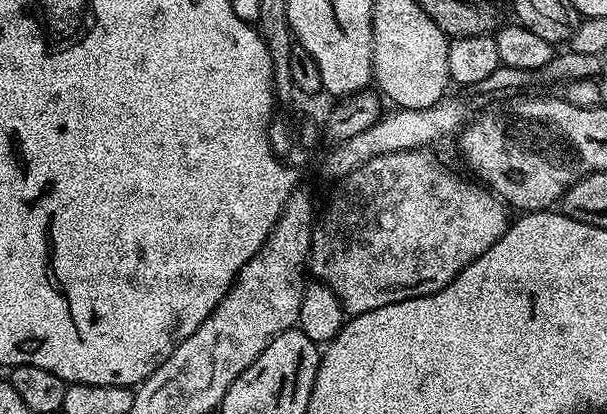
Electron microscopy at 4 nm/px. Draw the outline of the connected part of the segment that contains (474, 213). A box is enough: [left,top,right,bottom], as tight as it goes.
[310,148,509,315]

